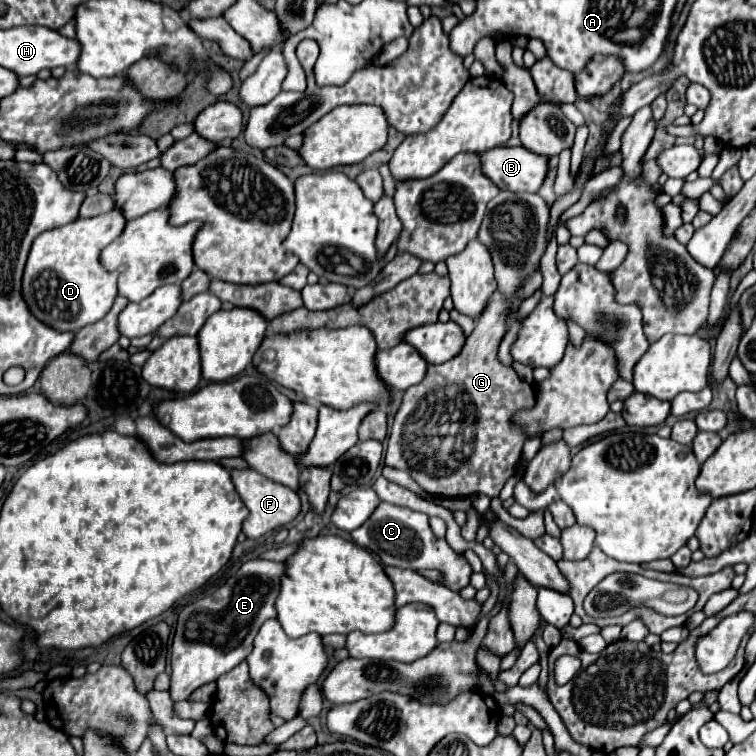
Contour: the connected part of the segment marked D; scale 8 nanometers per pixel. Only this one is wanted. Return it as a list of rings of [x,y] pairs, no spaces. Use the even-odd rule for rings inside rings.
[[[113,209],[109,215],[77,219],[65,227],[45,231],[33,241],[23,273],[23,295],[39,321],[57,331],[77,333],[109,313],[117,297],[117,275],[103,269],[99,255],[123,233],[125,223],[125,215]]]

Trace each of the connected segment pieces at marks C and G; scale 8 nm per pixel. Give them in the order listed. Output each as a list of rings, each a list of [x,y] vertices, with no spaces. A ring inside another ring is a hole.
[[[381,503],[377,511],[365,521],[357,531],[351,533],[351,539],[369,549],[379,557],[383,565],[393,565],[401,569],[437,569],[443,575],[443,585],[451,587],[453,591],[461,591],[469,585],[471,579],[471,565],[459,553],[455,553],[445,539],[437,539],[429,527],[427,515],[411,511],[401,505]]]
[[[495,291],[495,293],[489,297],[483,313],[479,315],[473,333],[465,339],[463,349],[461,349],[453,359],[449,359],[447,363],[429,365],[425,379],[423,379],[419,385],[413,385],[413,387],[409,387],[409,389],[405,391],[403,403],[401,403],[401,407],[399,407],[399,411],[397,411],[397,415],[395,415],[395,421],[393,421],[393,425],[391,425],[391,433],[389,433],[389,441],[387,441],[387,453],[385,453],[385,465],[407,471],[409,475],[413,475],[413,479],[417,479],[417,483],[419,483],[427,493],[431,493],[431,495],[435,495],[435,497],[471,497],[471,495],[475,495],[475,493],[485,493],[485,495],[493,497],[493,491],[499,491],[499,483],[505,483],[505,481],[515,473],[515,467],[517,467],[517,463],[519,463],[519,459],[521,459],[521,449],[523,449],[525,435],[523,435],[521,429],[517,429],[517,427],[511,425],[511,415],[519,409],[519,403],[531,403],[531,405],[533,405],[533,403],[535,403],[535,393],[533,393],[533,385],[531,385],[531,383],[523,381],[511,367],[507,367],[507,365],[503,365],[503,363],[497,361],[497,347],[499,347],[501,337],[503,337],[503,333],[505,333],[505,321],[507,321],[507,315],[509,315],[509,311],[511,311],[511,305],[513,305],[513,299],[511,299],[509,295],[503,295],[501,291]]]

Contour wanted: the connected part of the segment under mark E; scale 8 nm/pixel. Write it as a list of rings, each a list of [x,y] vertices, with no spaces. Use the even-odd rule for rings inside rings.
[[[251,559],[239,567],[213,595],[187,605],[177,619],[171,647],[171,699],[185,701],[189,695],[223,673],[237,667],[253,649],[253,639],[267,619],[277,617],[275,599],[285,577],[285,563]]]

